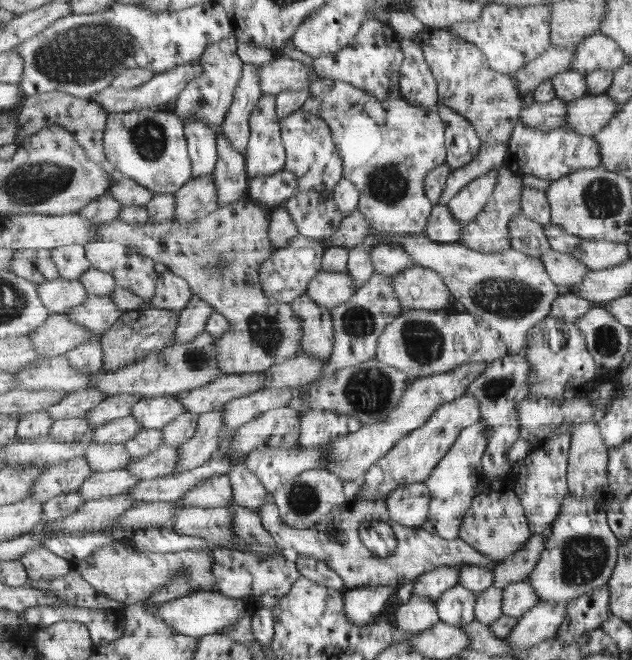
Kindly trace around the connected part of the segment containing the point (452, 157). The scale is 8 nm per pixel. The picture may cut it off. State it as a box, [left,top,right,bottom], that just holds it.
[436,103,483,171]

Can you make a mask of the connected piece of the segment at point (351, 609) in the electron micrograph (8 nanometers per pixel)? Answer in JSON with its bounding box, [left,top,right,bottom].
[344,585,397,626]

